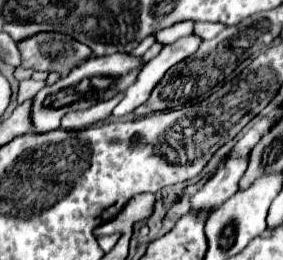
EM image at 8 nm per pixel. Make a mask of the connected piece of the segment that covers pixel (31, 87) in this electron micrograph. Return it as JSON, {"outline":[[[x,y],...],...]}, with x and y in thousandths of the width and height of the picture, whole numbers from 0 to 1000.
{"outline":[[[81,308],[81,315],[67,323],[67,392],[88,392],[88,385],[117,377],[117,369],[124,369],[124,354],[131,354],[138,338],[152,338],[152,315]]]}

